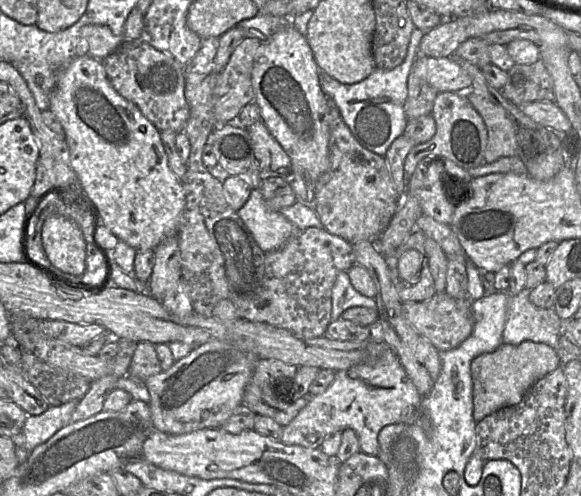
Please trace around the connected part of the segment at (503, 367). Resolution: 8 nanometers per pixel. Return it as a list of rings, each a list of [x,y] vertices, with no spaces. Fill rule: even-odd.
[[[542,342],[503,343],[496,350],[483,353],[471,362],[473,417],[476,422],[489,414],[519,403],[531,386],[560,365],[560,355]]]

